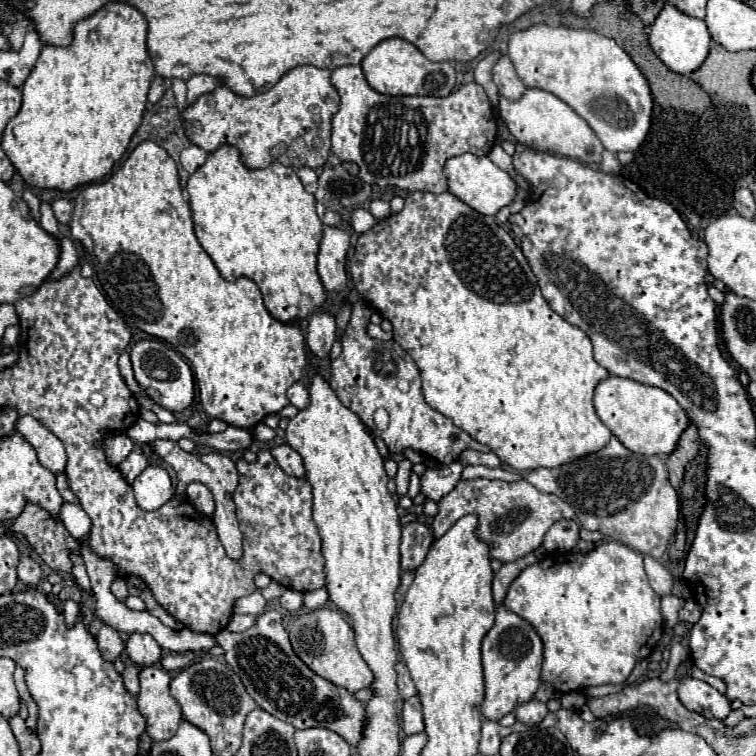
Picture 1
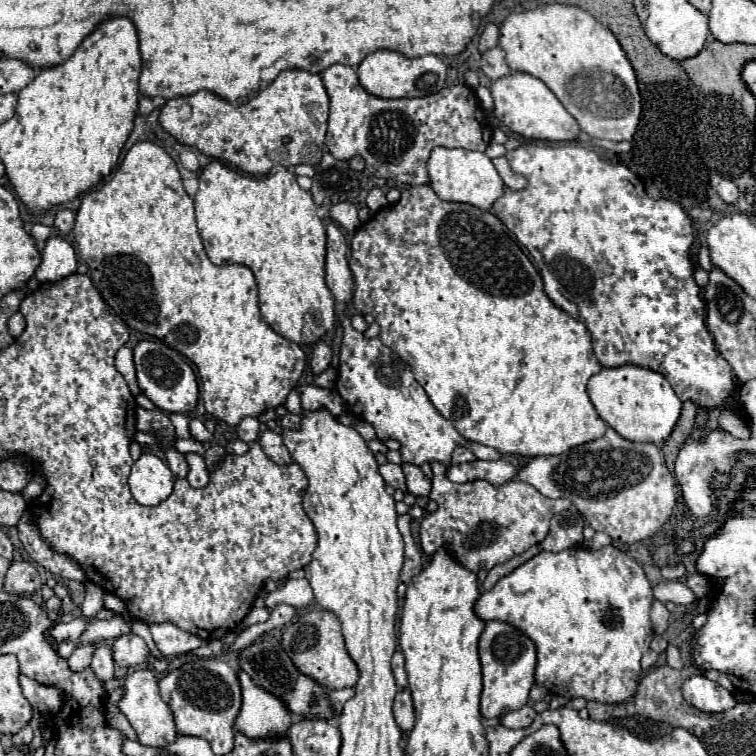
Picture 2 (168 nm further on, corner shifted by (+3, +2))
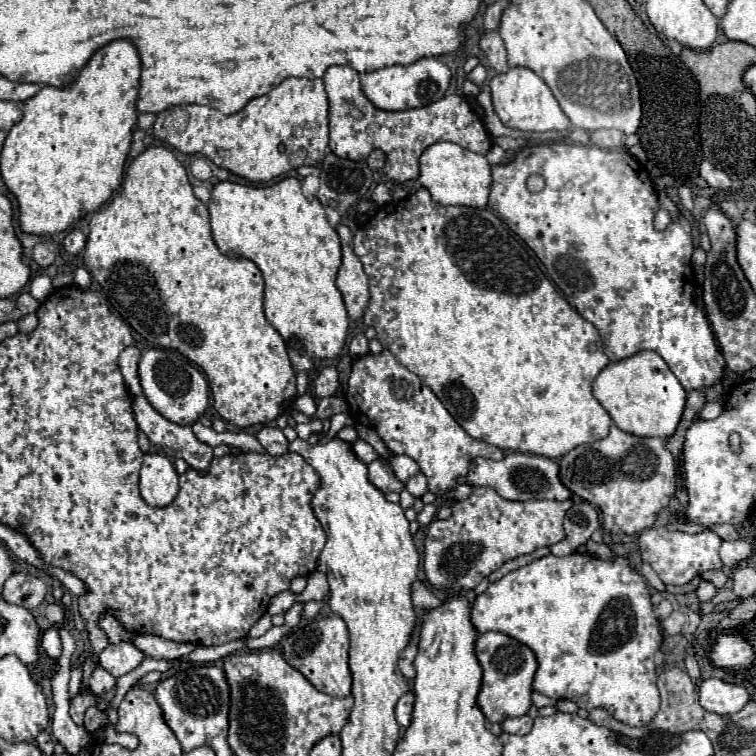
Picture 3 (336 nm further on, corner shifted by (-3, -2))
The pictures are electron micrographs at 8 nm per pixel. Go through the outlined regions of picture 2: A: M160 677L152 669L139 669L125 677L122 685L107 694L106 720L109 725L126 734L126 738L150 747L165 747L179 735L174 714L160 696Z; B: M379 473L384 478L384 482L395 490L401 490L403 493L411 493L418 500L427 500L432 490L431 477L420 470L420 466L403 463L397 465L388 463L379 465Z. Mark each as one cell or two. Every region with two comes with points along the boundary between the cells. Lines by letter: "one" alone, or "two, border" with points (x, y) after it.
A: two, border (122, 685), (123, 695), (119, 699), (117, 707), (137, 734), (138, 740)
B: two, border (402, 464), (401, 468), (405, 474), (407, 491)

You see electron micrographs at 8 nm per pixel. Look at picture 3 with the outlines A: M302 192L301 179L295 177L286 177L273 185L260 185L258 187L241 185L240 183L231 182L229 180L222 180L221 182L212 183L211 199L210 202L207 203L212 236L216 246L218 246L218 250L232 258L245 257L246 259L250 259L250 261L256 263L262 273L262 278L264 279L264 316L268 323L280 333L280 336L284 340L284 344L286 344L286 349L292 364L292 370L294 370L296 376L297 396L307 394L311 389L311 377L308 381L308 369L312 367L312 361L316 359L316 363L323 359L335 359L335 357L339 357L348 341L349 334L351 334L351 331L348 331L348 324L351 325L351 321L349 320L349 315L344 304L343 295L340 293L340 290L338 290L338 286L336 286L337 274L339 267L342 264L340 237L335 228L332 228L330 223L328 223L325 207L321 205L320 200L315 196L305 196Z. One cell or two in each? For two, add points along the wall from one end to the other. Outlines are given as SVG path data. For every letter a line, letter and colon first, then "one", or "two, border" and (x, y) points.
A: one

